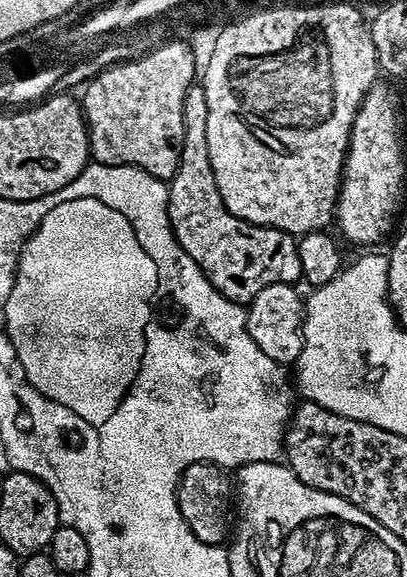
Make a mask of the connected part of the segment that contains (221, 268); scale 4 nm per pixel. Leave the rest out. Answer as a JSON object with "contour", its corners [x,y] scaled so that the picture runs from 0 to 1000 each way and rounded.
{"contour":[[[501,151],[464,153],[450,180],[450,211],[455,237],[440,295],[413,314],[415,383],[440,426],[450,426],[455,438],[499,468],[518,496],[528,496],[538,510],[582,527],[609,529],[649,497],[676,490],[727,494],[742,484],[730,416],[683,395],[636,392],[577,378],[577,371],[568,371],[558,357],[548,357],[548,343],[538,336],[538,322],[528,322],[528,302],[518,295],[518,274],[509,267],[509,163]]]}

